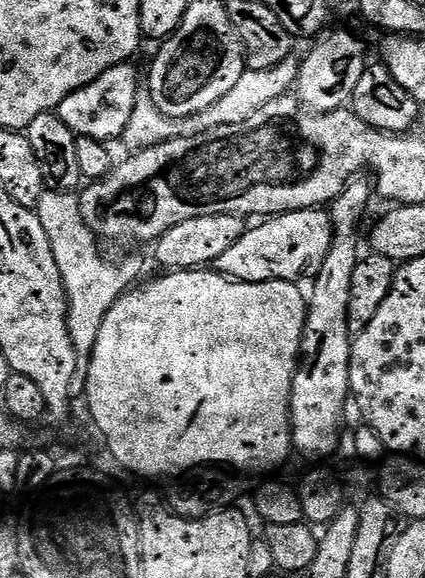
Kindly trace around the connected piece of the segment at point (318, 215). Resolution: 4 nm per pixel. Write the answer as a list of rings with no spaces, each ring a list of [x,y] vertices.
[[[322,208],[299,209],[295,213],[276,213],[274,217],[269,217],[255,223],[255,226],[248,228],[221,255],[213,262],[214,272],[222,273],[231,278],[232,281],[295,281],[306,271],[323,260],[329,247],[331,246],[331,215],[330,212]]]

